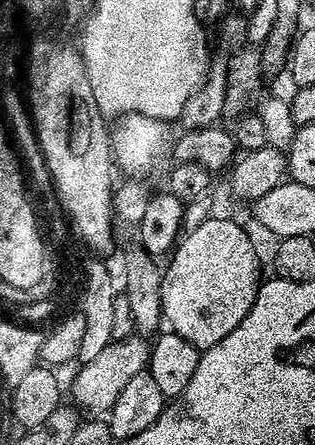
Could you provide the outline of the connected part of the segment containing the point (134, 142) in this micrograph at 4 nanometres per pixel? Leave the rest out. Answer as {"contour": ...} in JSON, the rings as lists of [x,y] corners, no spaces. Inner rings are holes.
{"contour":[[[124,115],[117,120],[112,131],[114,162],[117,170],[126,175],[150,175],[154,167],[158,167],[174,151],[174,159],[183,163],[199,163],[212,173],[225,172],[235,162],[236,144],[234,136],[222,125],[200,128],[198,131],[181,132],[174,143],[174,135],[170,132],[171,124],[164,119],[152,119],[143,115]]]}

